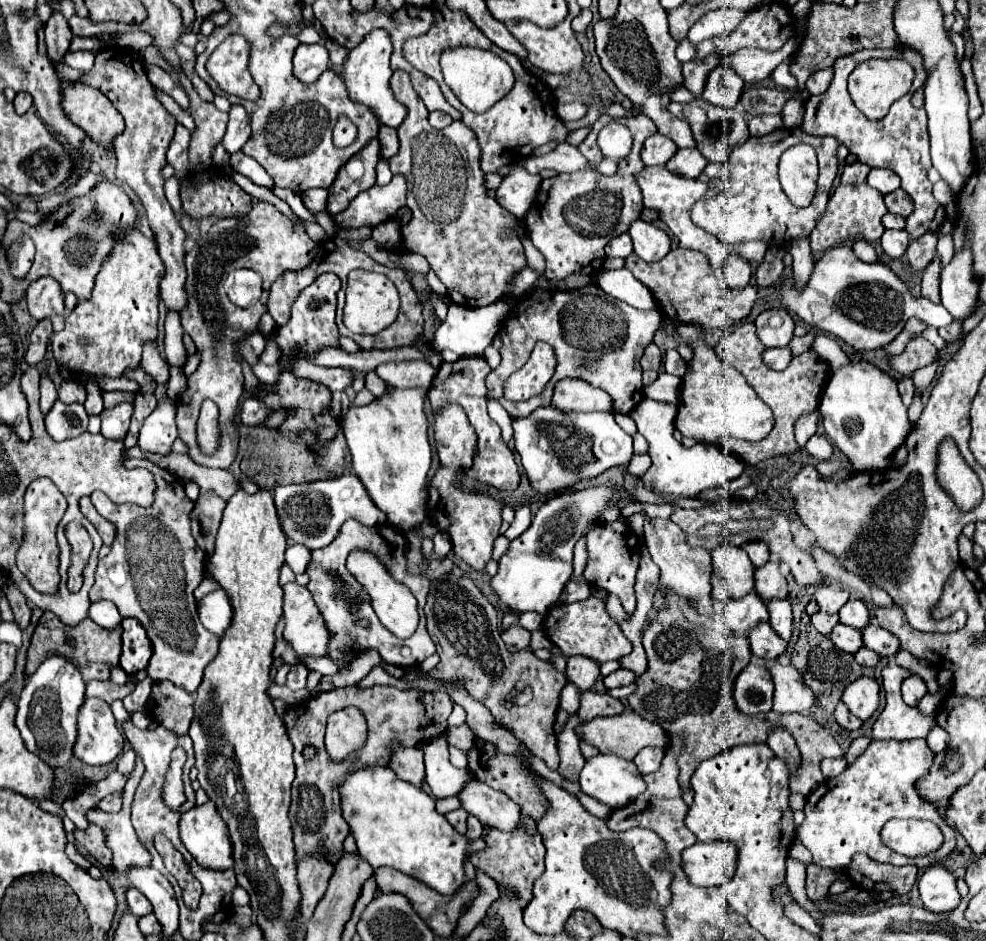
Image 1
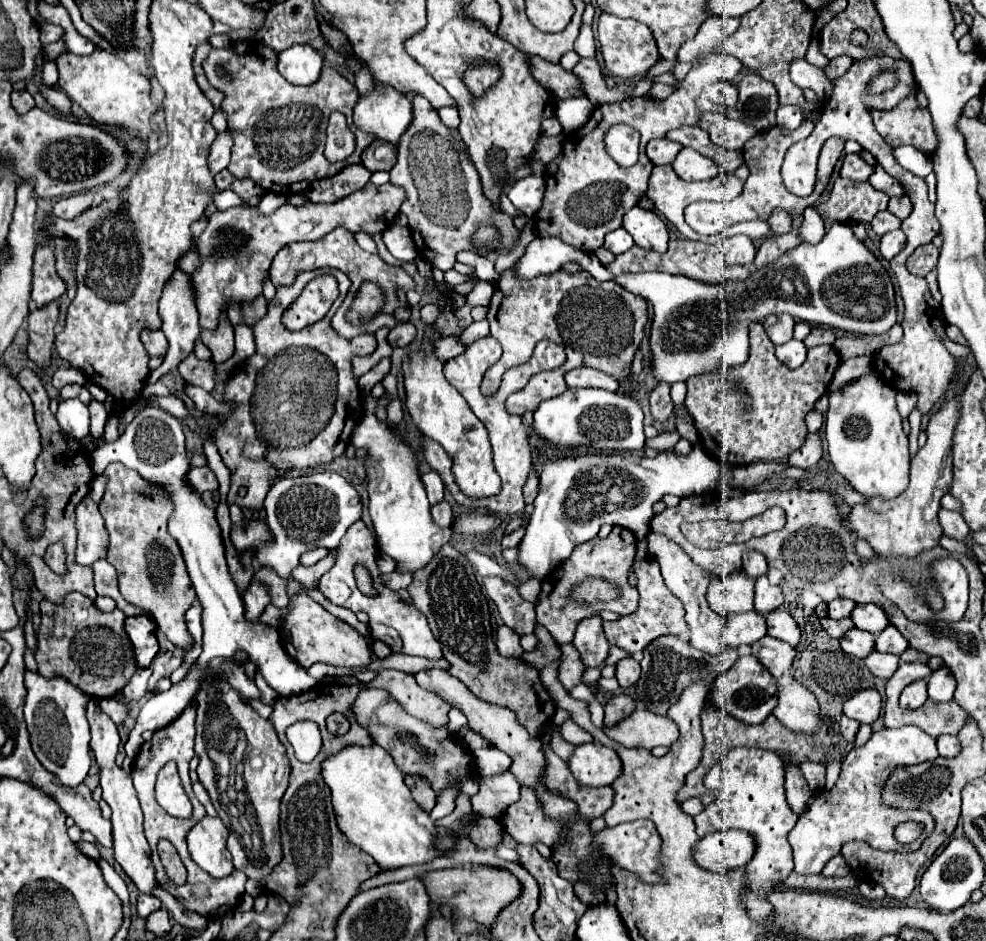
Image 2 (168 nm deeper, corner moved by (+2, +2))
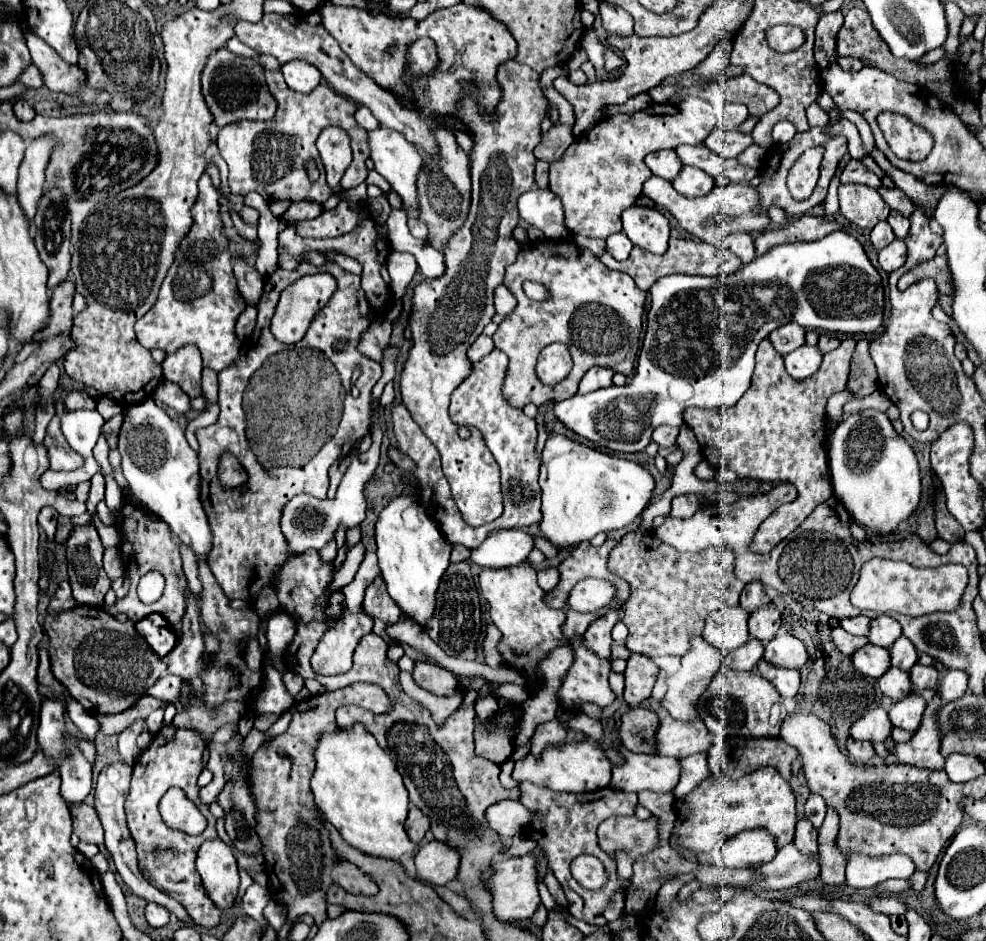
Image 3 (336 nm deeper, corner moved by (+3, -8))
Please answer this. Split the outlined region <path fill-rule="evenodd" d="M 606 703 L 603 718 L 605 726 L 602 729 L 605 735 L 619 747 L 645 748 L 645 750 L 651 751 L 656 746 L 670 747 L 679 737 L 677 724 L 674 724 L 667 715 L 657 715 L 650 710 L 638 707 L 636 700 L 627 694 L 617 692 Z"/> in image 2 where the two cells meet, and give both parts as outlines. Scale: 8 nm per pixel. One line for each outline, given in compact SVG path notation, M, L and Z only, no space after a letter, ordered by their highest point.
M621 692L613 694L613 697L609 698L606 703L603 722L607 727L617 724L626 716L630 716L638 707L636 700Z
M641 707L617 724L602 729L619 747L629 749L645 748L651 751L656 746L670 747L679 737L677 724L667 715L657 715Z

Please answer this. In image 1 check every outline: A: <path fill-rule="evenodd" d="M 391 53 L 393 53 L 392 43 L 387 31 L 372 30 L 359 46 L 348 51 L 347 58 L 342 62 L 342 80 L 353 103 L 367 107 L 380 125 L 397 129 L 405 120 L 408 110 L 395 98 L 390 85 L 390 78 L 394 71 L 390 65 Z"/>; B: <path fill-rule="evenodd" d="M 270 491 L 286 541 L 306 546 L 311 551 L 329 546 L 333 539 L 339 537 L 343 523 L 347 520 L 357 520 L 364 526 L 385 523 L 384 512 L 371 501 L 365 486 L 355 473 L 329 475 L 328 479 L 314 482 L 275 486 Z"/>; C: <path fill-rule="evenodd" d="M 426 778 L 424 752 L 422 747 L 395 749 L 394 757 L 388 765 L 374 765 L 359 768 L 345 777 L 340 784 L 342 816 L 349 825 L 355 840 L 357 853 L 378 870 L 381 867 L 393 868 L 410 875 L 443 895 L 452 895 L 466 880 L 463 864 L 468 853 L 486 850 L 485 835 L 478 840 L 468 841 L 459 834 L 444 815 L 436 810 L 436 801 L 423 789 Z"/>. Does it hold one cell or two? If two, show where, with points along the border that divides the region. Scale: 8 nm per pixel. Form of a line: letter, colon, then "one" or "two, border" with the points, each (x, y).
A: one
B: one
C: two, border (388, 765), (400, 779), (409, 781), (421, 789)

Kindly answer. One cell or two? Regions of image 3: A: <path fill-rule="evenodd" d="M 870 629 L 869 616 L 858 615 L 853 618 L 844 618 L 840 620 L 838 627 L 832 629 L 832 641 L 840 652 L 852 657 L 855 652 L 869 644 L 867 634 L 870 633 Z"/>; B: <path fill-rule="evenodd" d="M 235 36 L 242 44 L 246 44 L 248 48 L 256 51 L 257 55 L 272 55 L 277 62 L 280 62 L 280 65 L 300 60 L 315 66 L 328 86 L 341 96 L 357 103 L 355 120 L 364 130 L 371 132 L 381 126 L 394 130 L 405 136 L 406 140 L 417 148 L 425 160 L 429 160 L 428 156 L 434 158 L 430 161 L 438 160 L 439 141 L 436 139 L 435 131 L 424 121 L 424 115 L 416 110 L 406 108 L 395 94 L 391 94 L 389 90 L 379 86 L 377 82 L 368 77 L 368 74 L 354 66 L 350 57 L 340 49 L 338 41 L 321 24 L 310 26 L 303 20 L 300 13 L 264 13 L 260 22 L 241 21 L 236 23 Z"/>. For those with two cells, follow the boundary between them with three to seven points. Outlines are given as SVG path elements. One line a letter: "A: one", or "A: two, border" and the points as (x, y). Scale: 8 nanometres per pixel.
A: two, border (839, 626), (856, 636), (866, 637)
B: two, border (357, 105), (365, 105), (381, 125)

